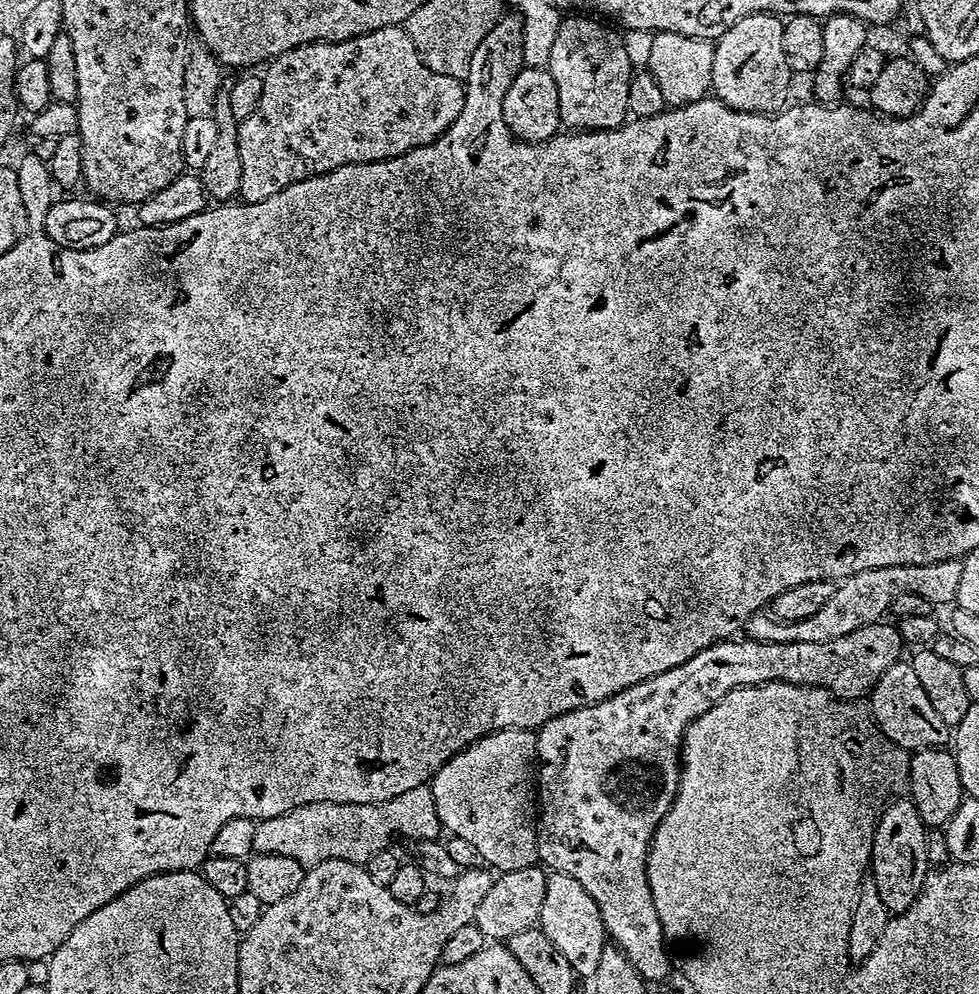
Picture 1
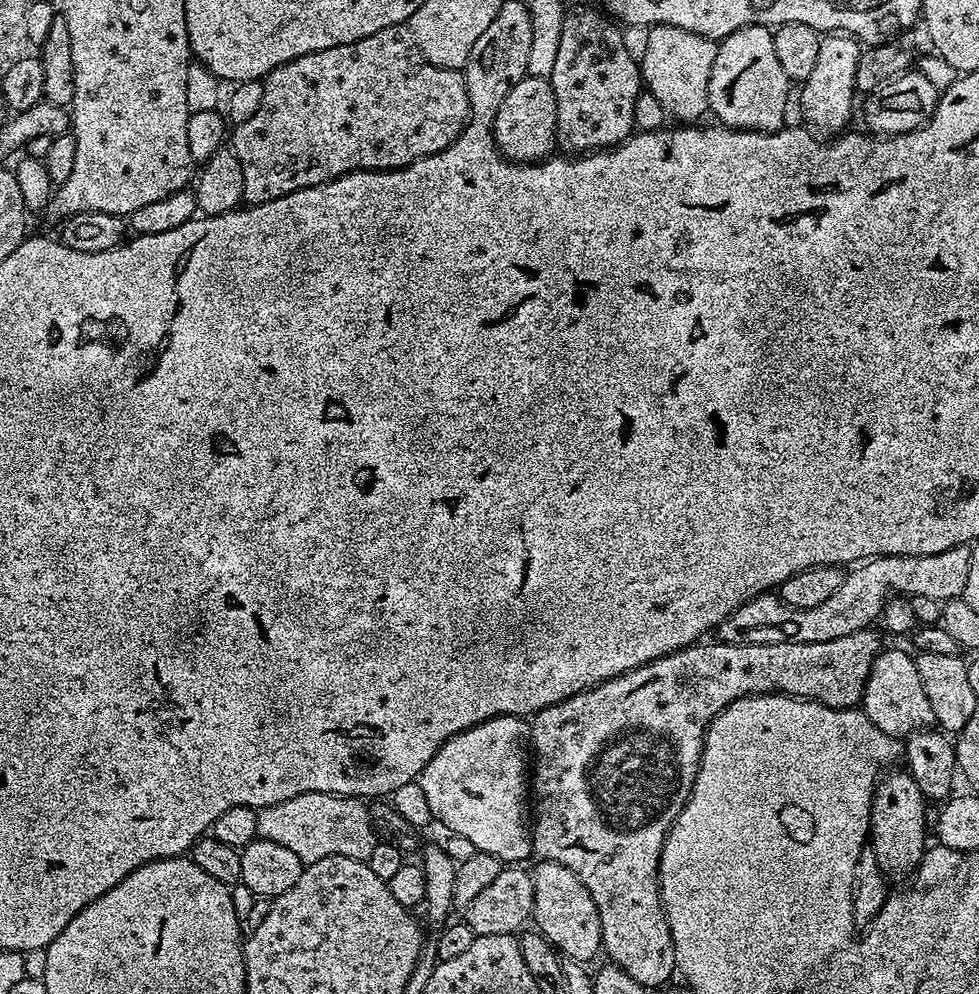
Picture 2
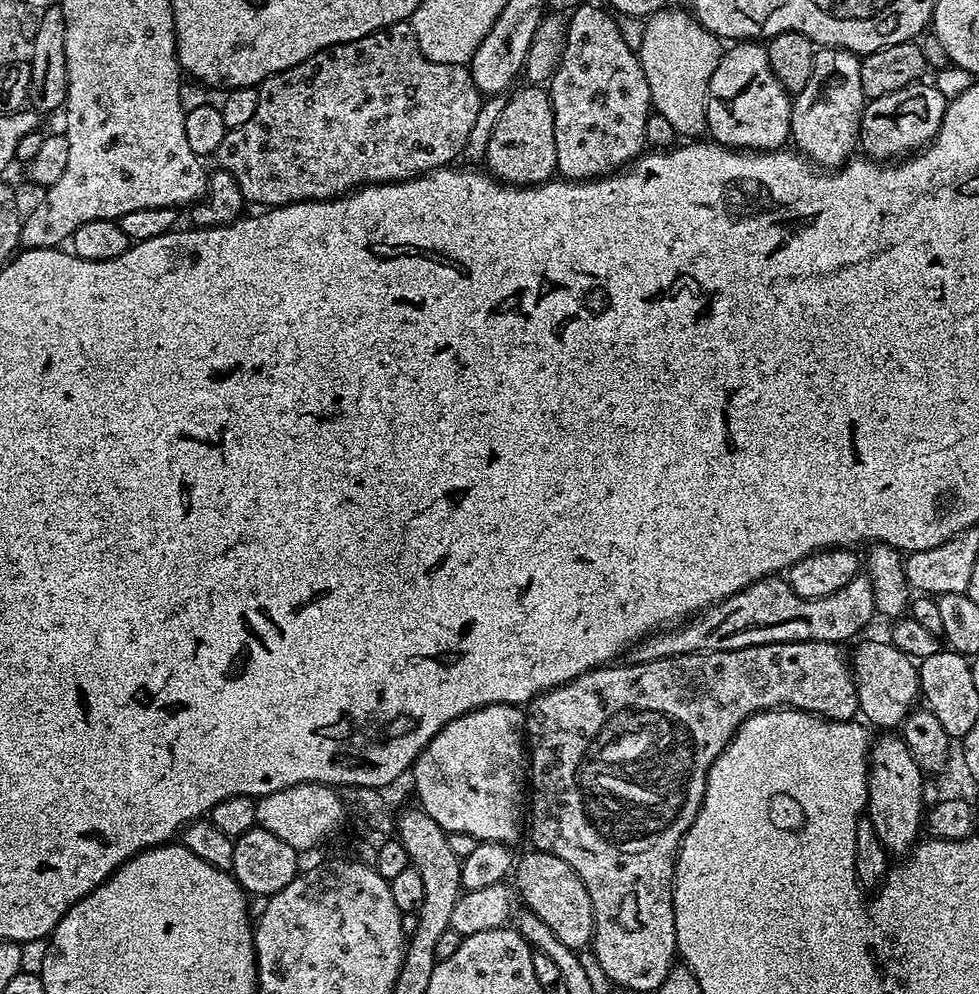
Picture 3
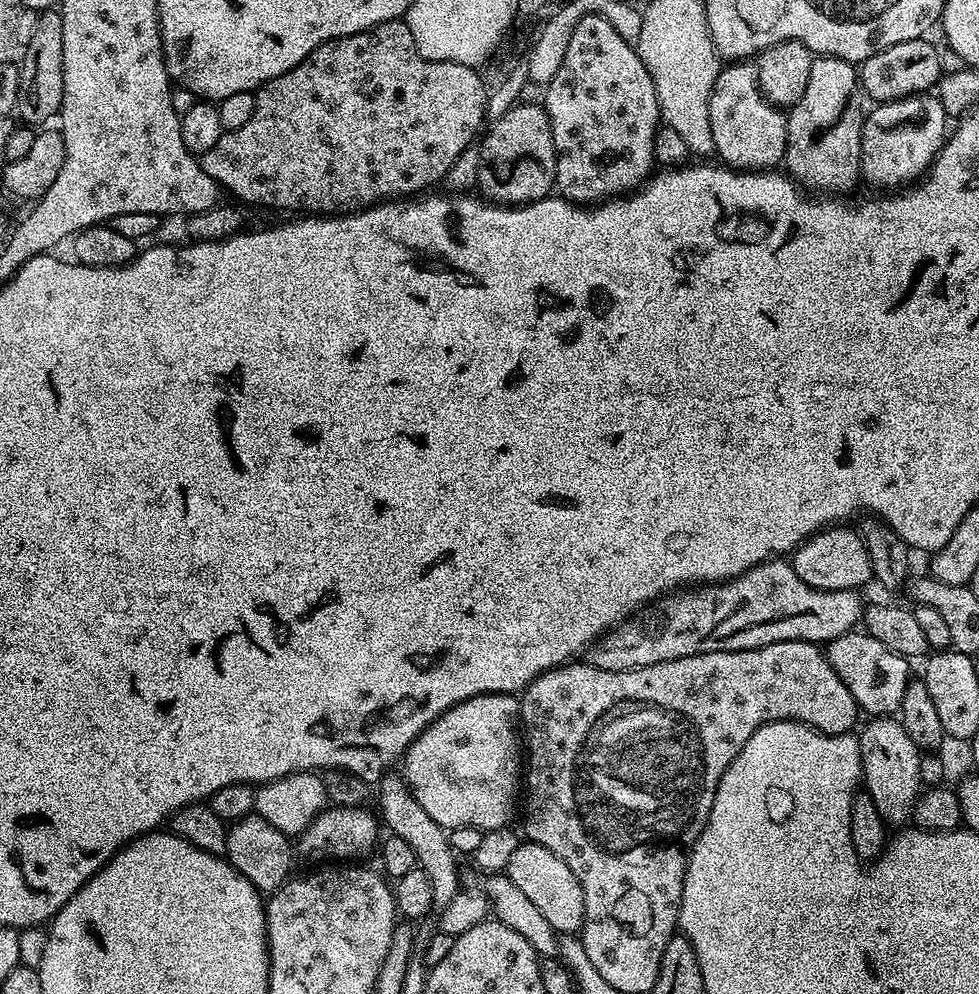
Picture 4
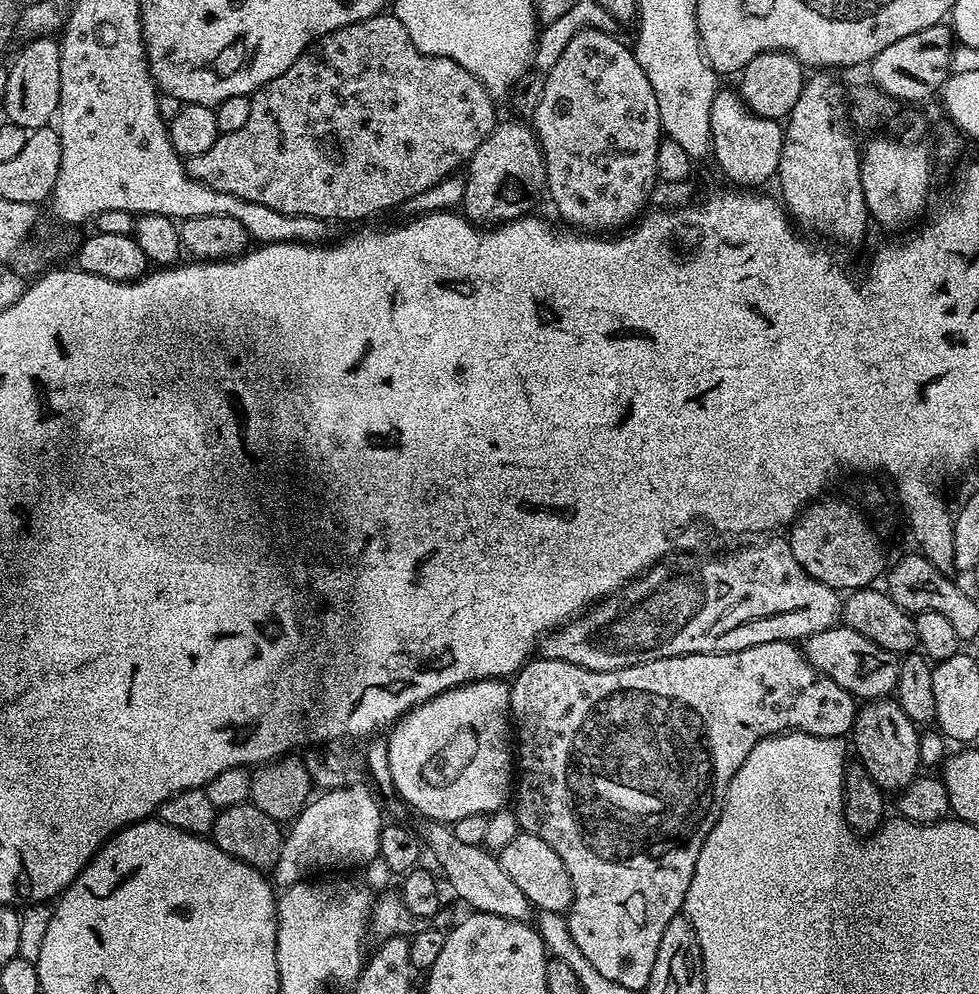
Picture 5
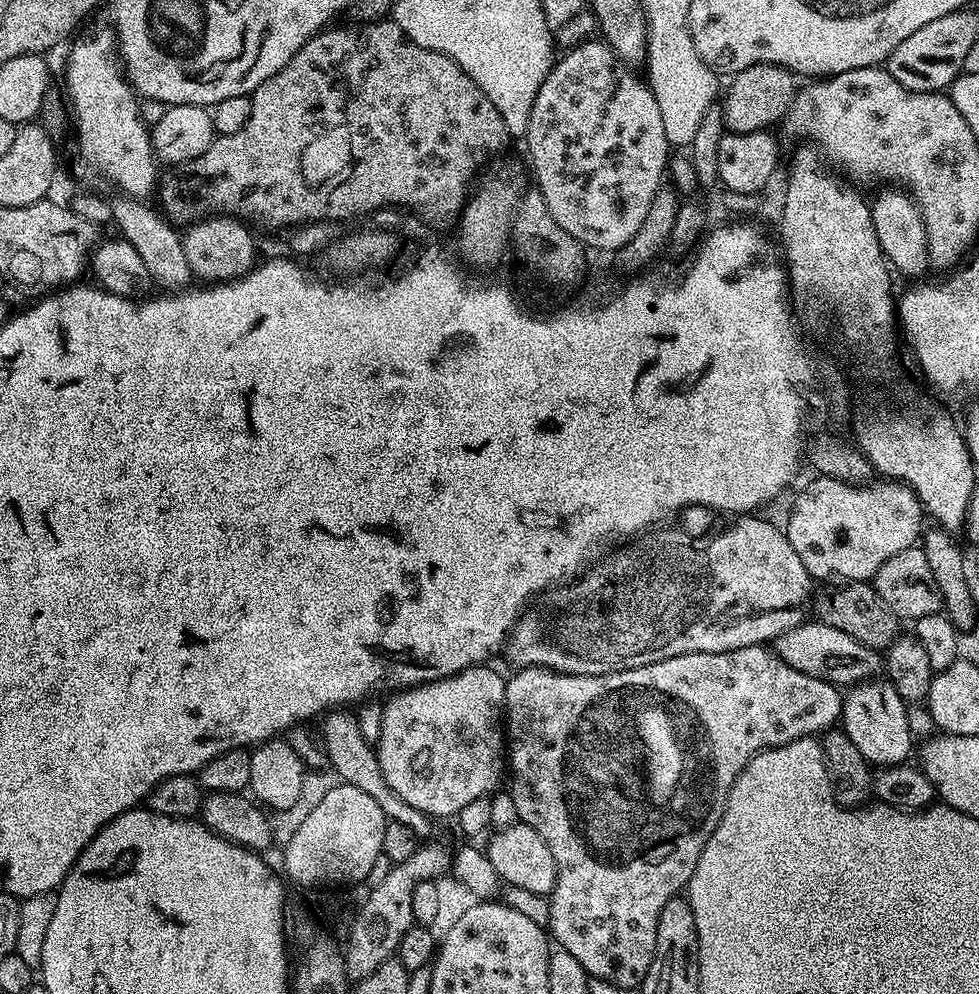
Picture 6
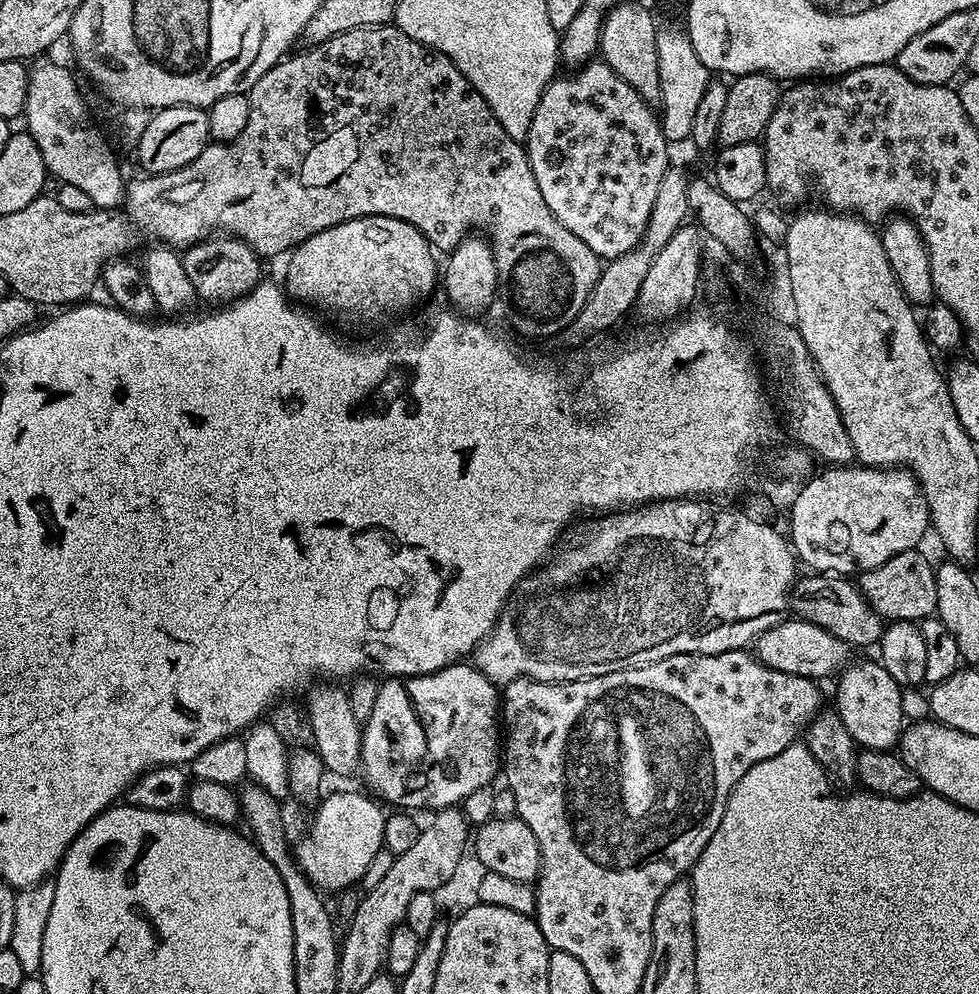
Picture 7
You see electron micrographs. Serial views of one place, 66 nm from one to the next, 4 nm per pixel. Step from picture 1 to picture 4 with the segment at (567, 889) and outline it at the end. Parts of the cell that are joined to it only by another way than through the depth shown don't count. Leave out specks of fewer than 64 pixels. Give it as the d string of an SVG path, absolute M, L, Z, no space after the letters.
M522 842L514 850L514 854L510 854L506 875L534 902L535 909L550 922L550 926L557 934L579 933L581 926L584 925L582 886L578 878L574 878L574 870L570 870L570 866L566 866L566 862L558 858L558 854L546 850L546 846L541 844Z

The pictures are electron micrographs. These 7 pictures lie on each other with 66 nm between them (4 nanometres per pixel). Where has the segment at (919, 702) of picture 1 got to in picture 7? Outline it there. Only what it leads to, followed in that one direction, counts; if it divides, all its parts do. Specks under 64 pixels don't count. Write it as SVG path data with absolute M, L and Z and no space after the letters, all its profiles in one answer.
M785 618L778 626L766 630L754 641L754 655L766 666L782 670L782 674L807 676L809 680L823 681L823 676L835 677L849 663L849 645L843 644L834 634L799 618Z

